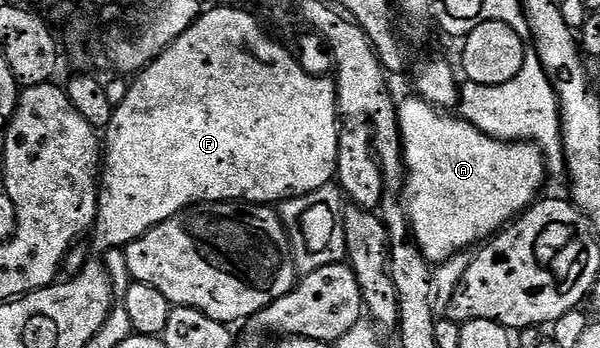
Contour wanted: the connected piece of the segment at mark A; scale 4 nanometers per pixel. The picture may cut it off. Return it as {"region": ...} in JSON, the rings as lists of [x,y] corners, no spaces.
{"region":[[[410,95],[397,105],[401,155],[405,158],[403,204],[412,240],[431,263],[451,259],[455,254],[472,250],[478,243],[492,238],[538,200],[540,193],[537,192],[547,178],[545,154],[532,141],[500,141],[497,137],[480,133],[460,116],[449,116],[453,115],[429,105],[416,95]]]}

